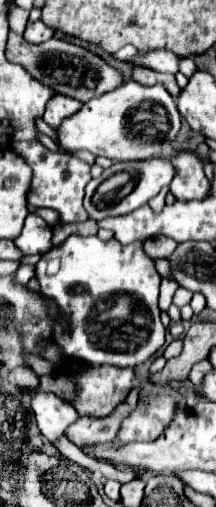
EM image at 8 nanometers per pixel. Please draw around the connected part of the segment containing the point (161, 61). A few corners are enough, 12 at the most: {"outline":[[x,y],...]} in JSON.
{"outline":[[166,51],[140,53],[132,59],[162,73],[178,73],[180,57]]}

